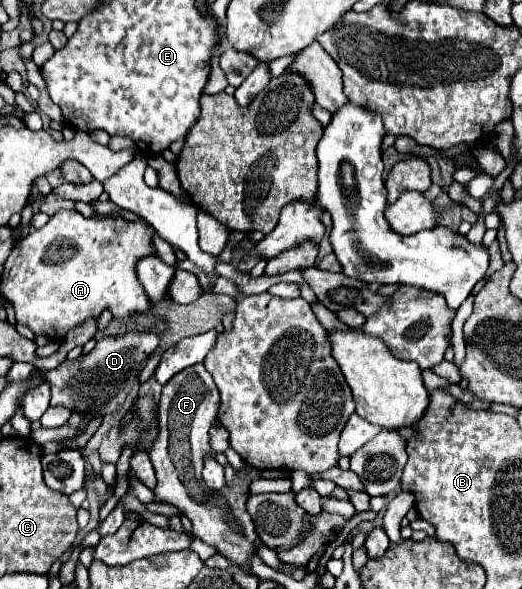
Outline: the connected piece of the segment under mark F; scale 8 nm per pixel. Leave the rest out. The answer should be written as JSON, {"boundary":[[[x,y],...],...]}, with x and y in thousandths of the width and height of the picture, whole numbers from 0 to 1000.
{"boundary":[[[393,620],[358,623],[358,630],[347,630],[343,637],[335,637],[335,643],[324,643],[312,654],[312,667],[305,677],[305,742],[285,769],[301,803],[301,823],[293,837],[301,851],[343,861],[351,874],[366,881],[374,912],[408,925],[443,956],[481,973],[481,949],[496,946],[492,925],[500,915],[473,871],[469,851],[477,847],[481,817],[496,813],[500,803],[489,800],[489,793],[450,800],[446,820],[431,823],[427,834],[408,834],[404,840],[397,837],[400,830],[385,813],[389,776],[404,766],[400,725],[416,711],[420,684],[420,660],[412,657],[412,647]]]}

